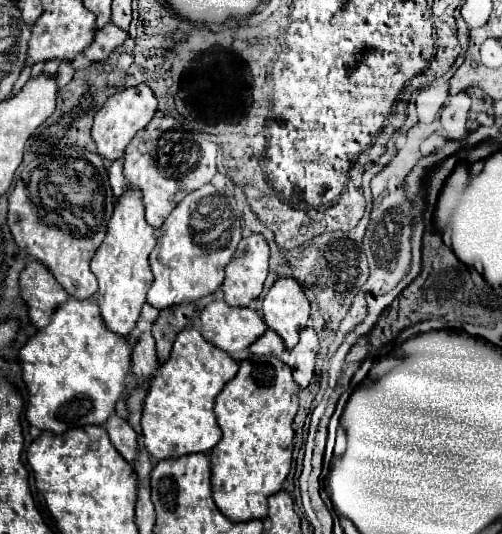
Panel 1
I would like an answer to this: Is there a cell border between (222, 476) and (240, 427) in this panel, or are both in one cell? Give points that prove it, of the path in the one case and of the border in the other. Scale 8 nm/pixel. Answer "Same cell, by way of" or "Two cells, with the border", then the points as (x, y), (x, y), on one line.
Same cell, by way of (223, 468), (231, 460)

